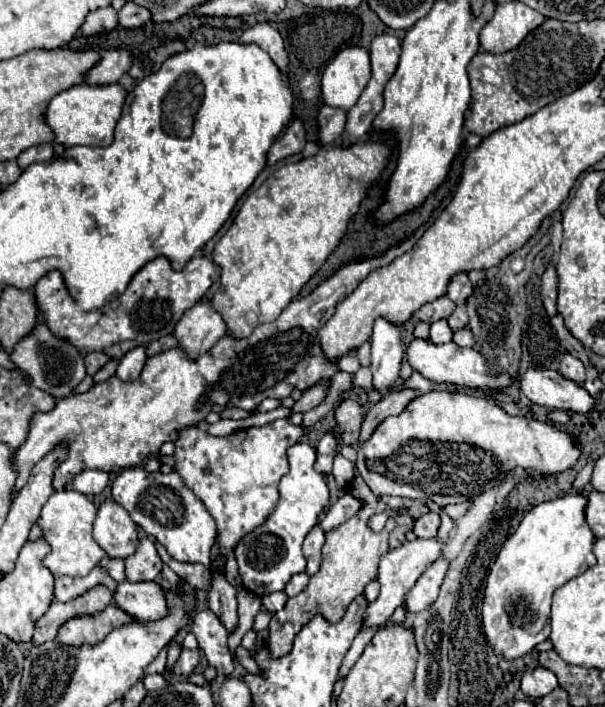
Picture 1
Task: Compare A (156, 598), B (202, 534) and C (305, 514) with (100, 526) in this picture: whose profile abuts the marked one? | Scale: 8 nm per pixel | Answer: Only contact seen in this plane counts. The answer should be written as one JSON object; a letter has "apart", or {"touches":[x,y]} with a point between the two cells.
{"A":"apart","B":{"touches":[125,509]},"C":"apart"}

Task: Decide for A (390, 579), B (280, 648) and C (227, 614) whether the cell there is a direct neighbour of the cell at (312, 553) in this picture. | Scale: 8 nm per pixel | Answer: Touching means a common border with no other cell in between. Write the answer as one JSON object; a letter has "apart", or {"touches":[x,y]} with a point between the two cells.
{"A":"apart","B":{"touches":[321,557]},"C":"apart"}

